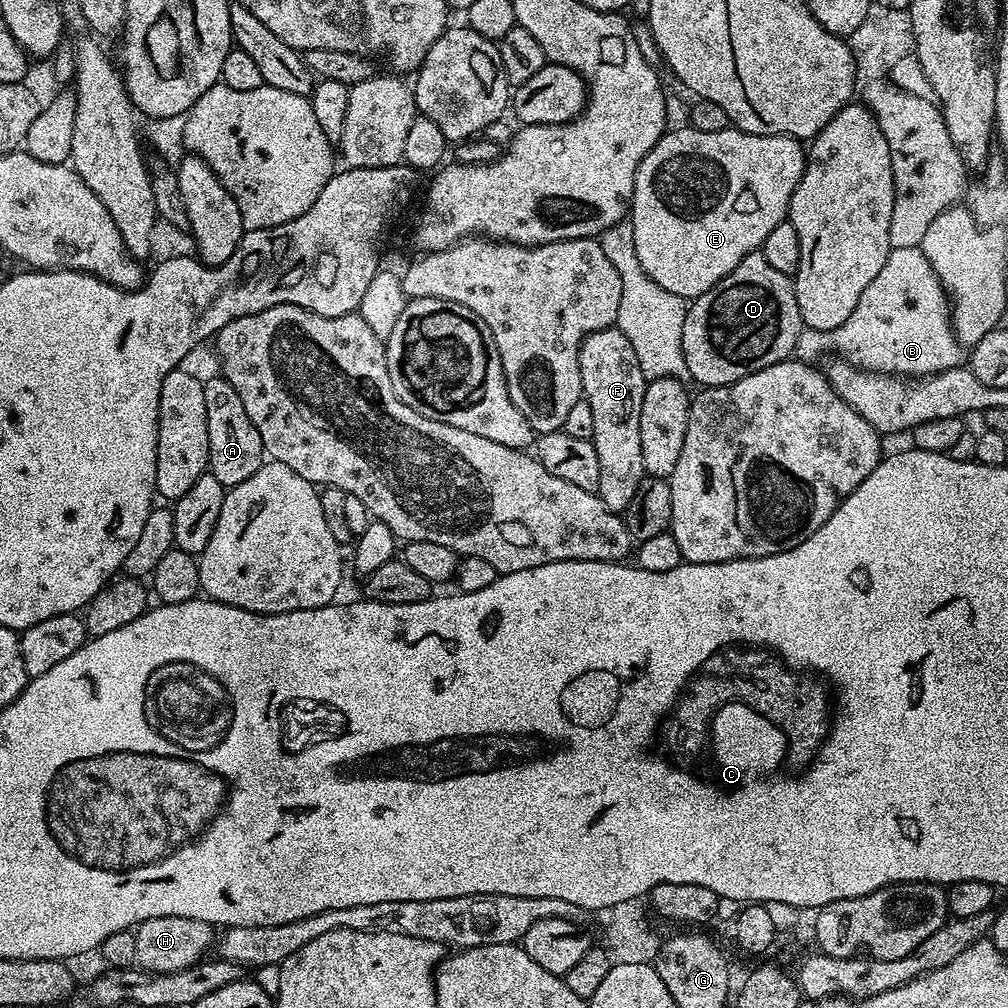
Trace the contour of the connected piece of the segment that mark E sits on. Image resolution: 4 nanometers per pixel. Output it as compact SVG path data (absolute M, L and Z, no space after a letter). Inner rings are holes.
M690 126L665 131L664 137L655 144L642 158L642 162L636 171L634 178L634 190L630 205L630 223L634 230L634 250L638 253L638 262L642 262L642 270L662 286L662 290L670 290L670 294L678 294L685 298L701 296L706 290L710 290L746 258L746 254L763 249L767 236L774 231L774 226L782 222L788 215L790 198L798 186L798 182L804 173L806 163L806 148L801 141L793 136L759 136L744 132L740 128L729 127L726 130L718 130L718 134L705 134L702 130L694 130Z

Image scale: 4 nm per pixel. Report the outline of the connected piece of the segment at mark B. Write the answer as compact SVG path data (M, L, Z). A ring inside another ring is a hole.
M921 247L893 248L886 258L886 266L882 266L882 271L875 276L874 282L870 282L870 286L862 290L858 306L854 306L850 318L846 318L842 326L835 330L814 330L805 327L800 329L795 351L799 359L816 362L819 356L827 357L832 354L827 352L835 353L839 359L850 362L856 368L865 368L867 372L886 372L905 378L932 376L936 372L961 367L963 360L960 359L963 356L965 359L966 352L956 340L955 330L952 328L949 294Z

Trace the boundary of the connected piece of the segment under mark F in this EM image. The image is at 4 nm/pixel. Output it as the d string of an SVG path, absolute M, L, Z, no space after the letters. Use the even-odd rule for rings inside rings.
M613 326L598 330L584 339L580 347L580 373L584 387L583 399L588 401L590 410L594 413L594 434L591 441L594 450L598 450L598 495L600 501L612 512L623 513L638 493L640 481L646 476L642 466L642 434L638 430L638 417L642 415L642 398L646 383L642 366L638 366L638 358L634 355L634 346L630 346L630 338L626 338L620 328Z

